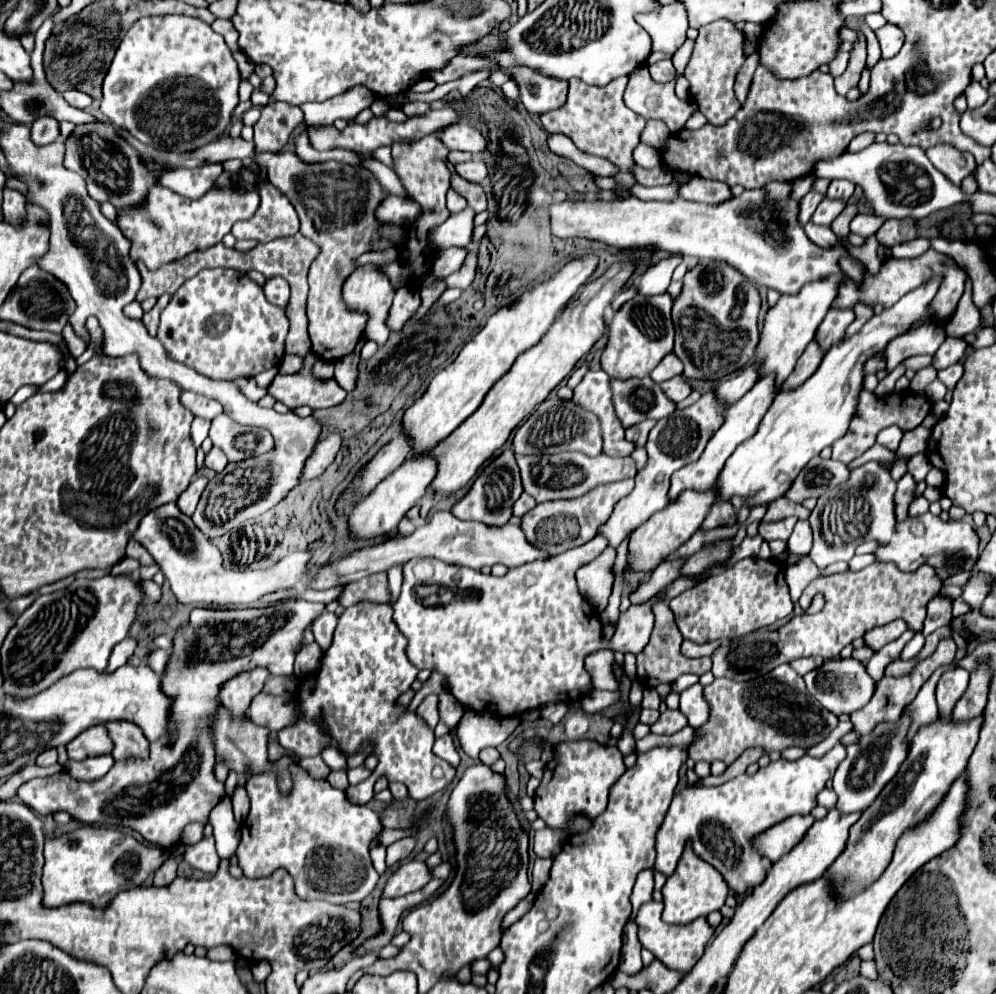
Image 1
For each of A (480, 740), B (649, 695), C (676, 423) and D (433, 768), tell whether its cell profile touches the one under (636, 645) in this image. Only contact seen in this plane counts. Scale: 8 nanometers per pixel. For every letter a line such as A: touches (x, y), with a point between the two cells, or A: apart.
A: touches (492, 713)
B: apart
C: touches (604, 537)
D: touches (403, 638)

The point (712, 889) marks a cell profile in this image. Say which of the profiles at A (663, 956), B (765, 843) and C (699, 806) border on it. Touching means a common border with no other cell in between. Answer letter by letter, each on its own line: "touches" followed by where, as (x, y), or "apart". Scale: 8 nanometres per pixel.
A: touches (676, 924)
B: apart
C: touches (704, 861)

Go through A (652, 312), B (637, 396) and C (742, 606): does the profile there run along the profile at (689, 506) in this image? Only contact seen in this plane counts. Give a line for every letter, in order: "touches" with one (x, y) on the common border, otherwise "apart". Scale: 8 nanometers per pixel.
A: apart
B: apart
C: apart

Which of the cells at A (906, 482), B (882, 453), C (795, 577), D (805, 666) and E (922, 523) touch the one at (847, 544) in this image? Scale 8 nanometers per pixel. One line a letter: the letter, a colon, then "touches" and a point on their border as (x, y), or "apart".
A: touches (894, 502)
B: touches (864, 463)
C: touches (813, 562)
D: apart
E: touches (878, 541)

